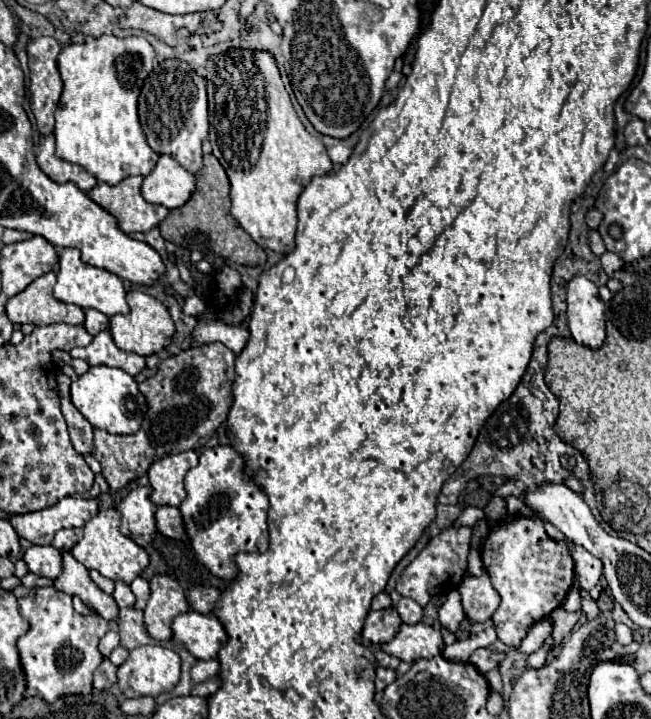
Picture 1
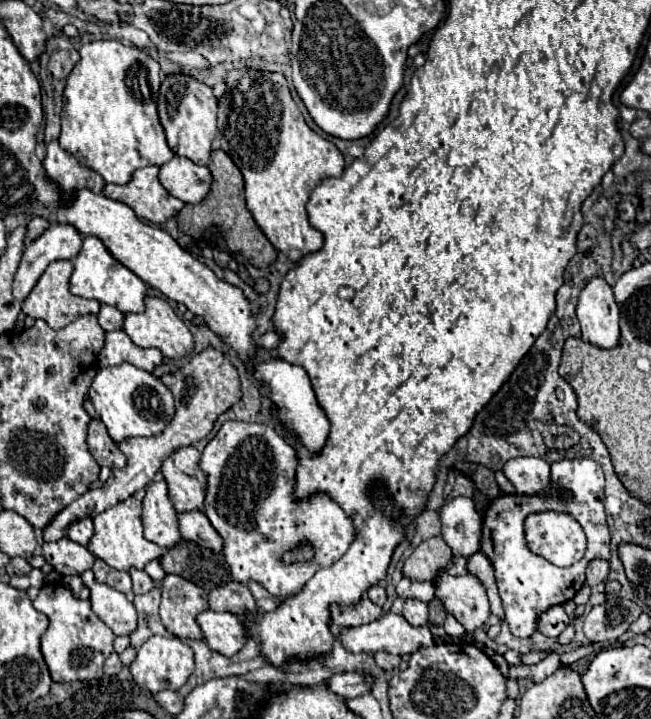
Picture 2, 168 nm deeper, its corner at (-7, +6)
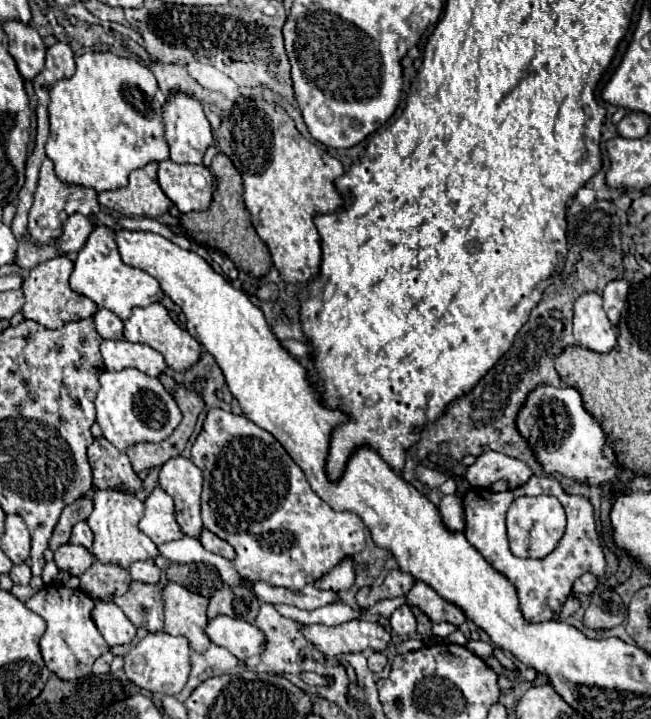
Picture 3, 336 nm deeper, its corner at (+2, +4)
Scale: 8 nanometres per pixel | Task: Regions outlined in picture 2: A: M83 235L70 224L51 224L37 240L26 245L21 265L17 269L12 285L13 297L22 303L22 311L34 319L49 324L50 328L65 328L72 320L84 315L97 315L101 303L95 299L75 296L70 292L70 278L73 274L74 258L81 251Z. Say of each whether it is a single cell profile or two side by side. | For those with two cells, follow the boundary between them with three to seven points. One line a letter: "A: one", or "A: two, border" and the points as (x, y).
A: two, border (71, 260), (57, 259), (53, 261), (42, 272), (21, 302)

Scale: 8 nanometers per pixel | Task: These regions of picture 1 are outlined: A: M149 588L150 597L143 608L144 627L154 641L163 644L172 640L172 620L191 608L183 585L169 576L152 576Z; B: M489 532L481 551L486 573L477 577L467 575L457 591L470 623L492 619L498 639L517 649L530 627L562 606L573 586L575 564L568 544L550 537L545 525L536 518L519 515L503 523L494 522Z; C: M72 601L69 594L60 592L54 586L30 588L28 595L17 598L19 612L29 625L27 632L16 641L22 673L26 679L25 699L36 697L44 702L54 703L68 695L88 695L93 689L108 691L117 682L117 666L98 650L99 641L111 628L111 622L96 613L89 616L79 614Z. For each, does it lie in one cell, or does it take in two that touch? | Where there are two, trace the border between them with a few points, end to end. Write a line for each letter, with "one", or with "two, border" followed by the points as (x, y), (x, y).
A: one
B: two, border (486, 572), (499, 599), (497, 608), (491, 615), (492, 618)
C: two, border (104, 656), (93, 672), (93, 688)

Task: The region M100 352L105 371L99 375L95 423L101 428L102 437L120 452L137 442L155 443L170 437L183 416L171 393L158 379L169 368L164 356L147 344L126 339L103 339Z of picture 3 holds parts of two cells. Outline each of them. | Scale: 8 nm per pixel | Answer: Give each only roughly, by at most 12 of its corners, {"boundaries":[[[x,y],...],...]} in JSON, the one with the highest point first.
{"boundaries":[[[103,339],[109,372],[136,368],[158,377],[169,368],[160,352],[126,339]],[[99,375],[96,419],[120,452],[170,437],[183,416],[158,377]]]}

